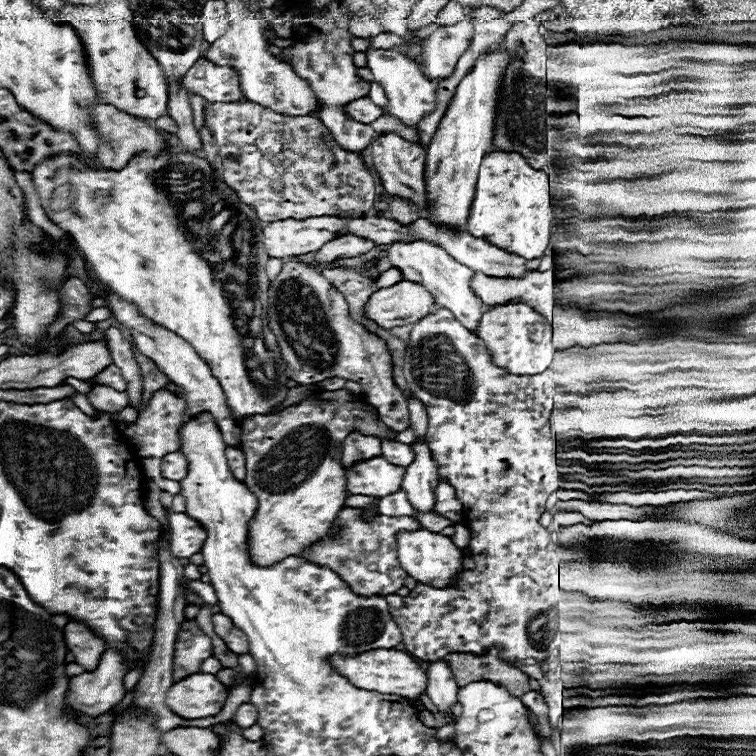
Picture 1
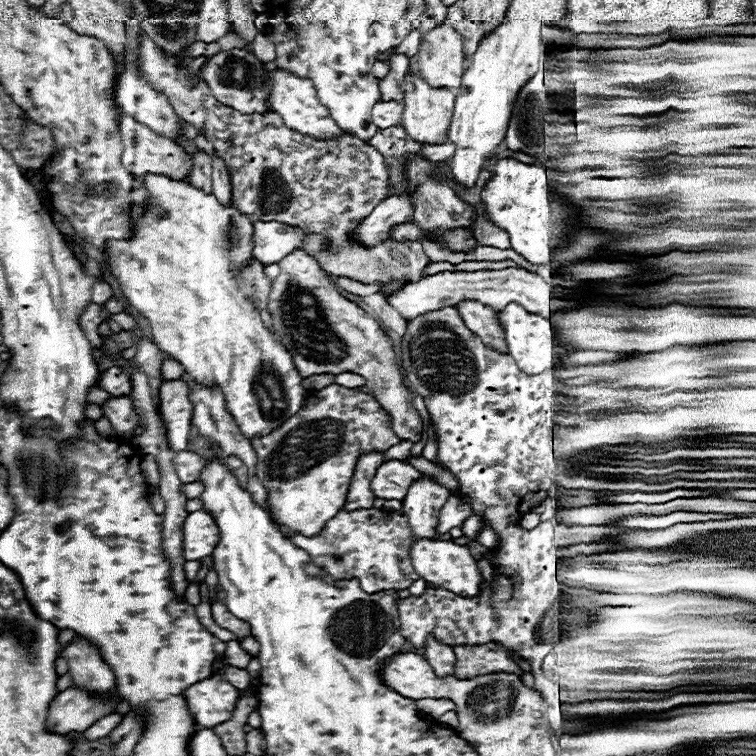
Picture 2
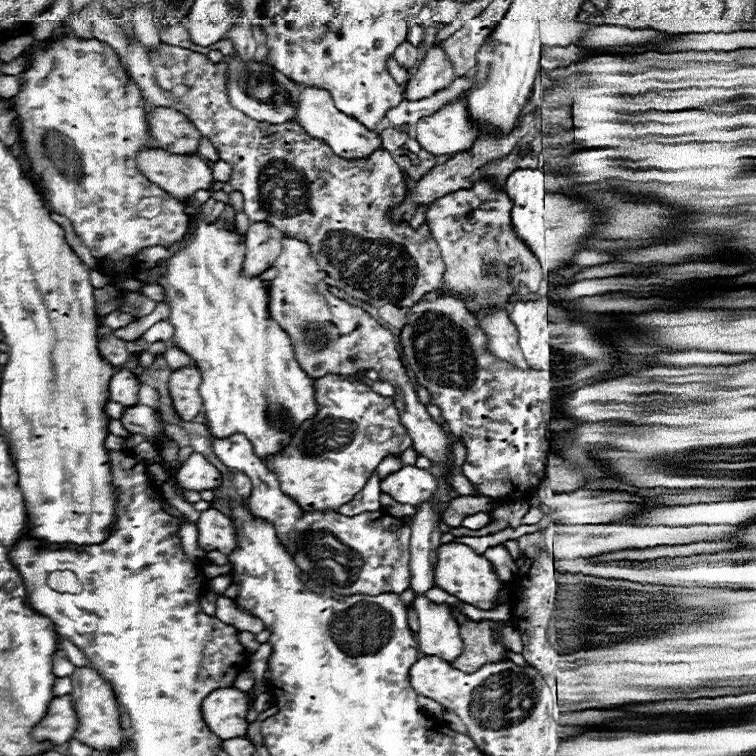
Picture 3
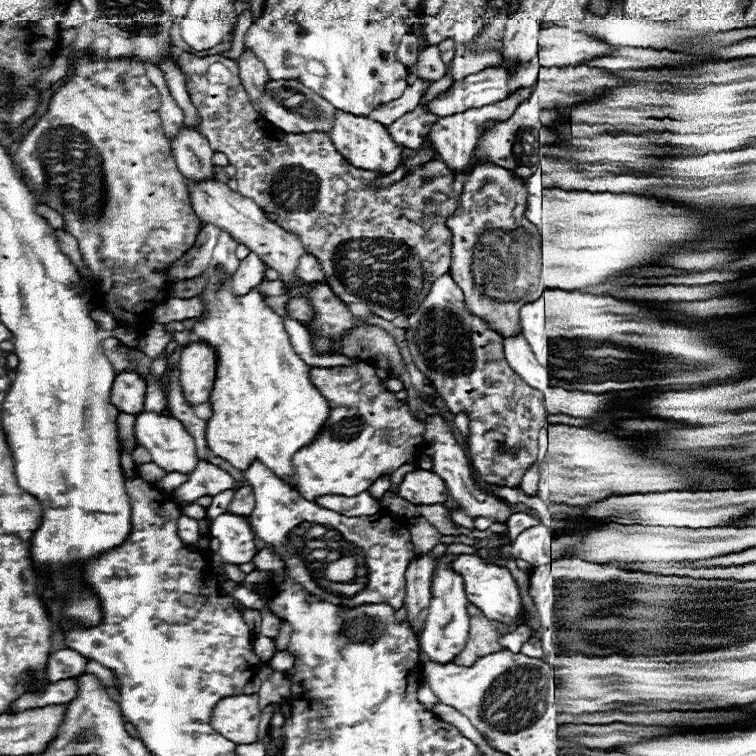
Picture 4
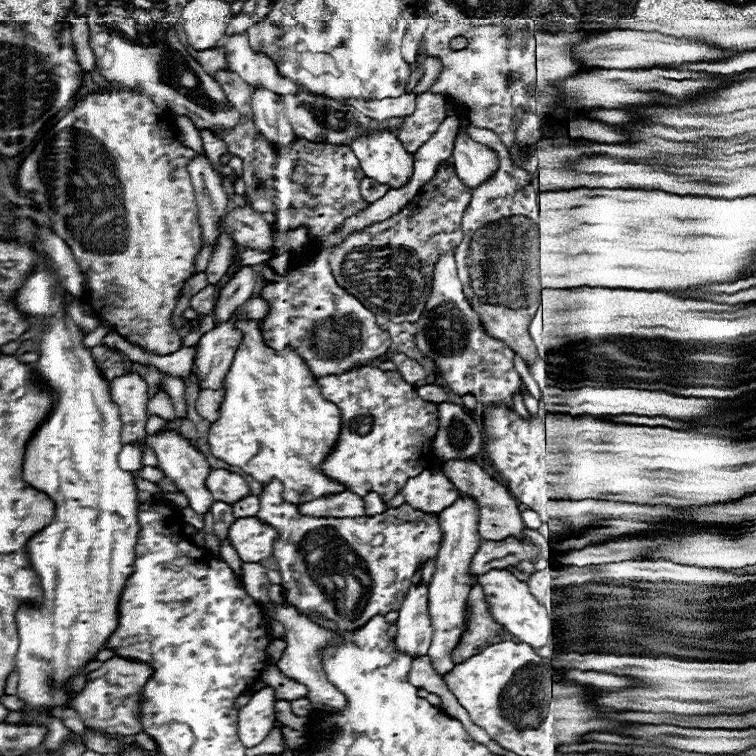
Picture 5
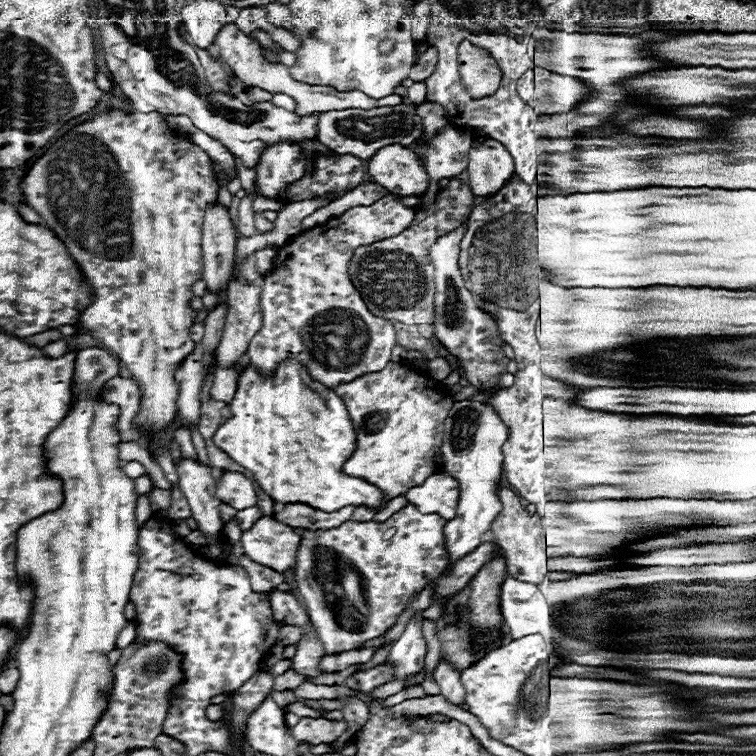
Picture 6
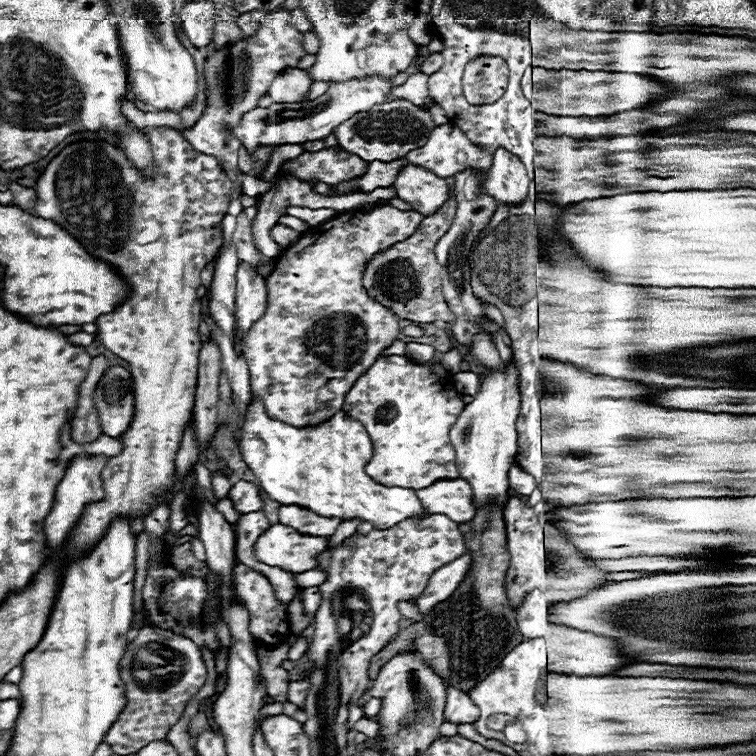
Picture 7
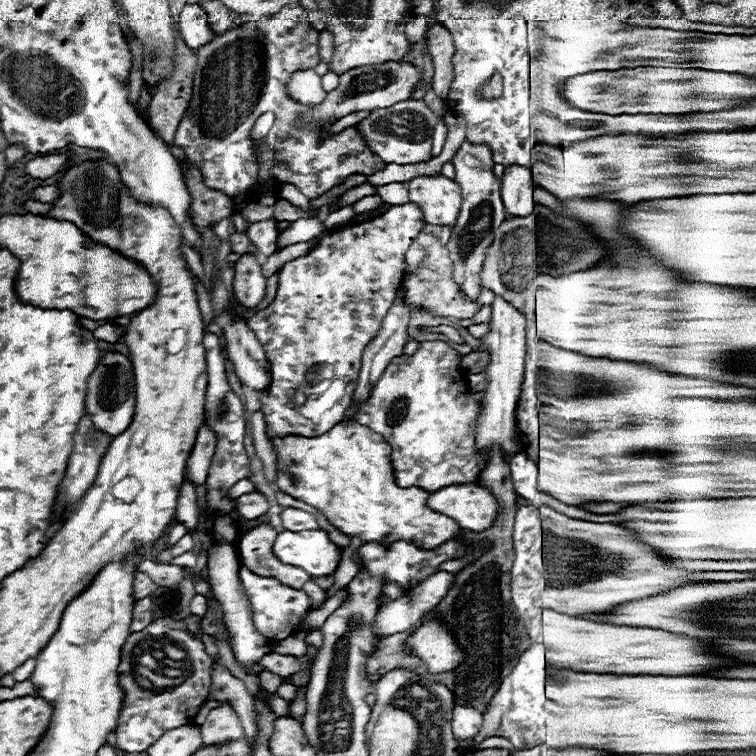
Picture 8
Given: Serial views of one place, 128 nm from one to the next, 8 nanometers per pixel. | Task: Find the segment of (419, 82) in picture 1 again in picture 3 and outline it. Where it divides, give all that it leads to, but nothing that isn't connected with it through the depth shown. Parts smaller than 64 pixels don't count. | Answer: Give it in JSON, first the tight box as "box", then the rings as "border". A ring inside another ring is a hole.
{"box":[416,102,482,156],"border":[[[464,102],[444,106],[440,112],[416,122],[416,140],[434,156],[454,156],[472,148],[482,128],[470,120]]]}

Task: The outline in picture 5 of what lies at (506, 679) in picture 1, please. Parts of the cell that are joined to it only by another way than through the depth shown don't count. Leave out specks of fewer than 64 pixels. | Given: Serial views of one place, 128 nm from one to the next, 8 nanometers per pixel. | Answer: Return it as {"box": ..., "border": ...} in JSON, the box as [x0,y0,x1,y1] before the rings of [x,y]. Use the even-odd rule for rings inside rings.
{"box":[452,584,510,664],"border":[[[474,584],[470,588],[466,618],[468,618],[466,630],[460,636],[458,646],[452,650],[452,660],[456,664],[468,660],[470,656],[480,654],[488,644],[504,642],[510,638],[506,628],[492,618],[480,584]]]}

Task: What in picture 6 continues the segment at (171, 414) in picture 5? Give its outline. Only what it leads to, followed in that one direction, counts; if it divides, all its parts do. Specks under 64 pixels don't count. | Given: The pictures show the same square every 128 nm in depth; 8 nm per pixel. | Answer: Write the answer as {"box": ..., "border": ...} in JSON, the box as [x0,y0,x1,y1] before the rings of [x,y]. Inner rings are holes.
{"box":[174,427,198,460],"border":[[[186,427],[176,428],[174,430],[174,437],[177,444],[180,445],[179,447],[184,457],[190,458],[193,460],[198,460],[198,455],[193,446],[190,430],[188,430],[188,428]]]}

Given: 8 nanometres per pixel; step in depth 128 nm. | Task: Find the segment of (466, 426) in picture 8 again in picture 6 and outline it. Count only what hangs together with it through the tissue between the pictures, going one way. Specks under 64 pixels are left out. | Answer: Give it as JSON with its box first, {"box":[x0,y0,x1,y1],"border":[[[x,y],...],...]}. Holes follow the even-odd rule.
{"box":[336,360,456,498],"border":[[[392,360],[378,372],[340,384],[336,394],[344,400],[358,436],[358,446],[348,464],[344,464],[344,472],[368,480],[384,490],[388,498],[402,496],[410,488],[424,484],[428,476],[440,472],[444,466],[440,454],[444,420],[456,402],[442,388],[432,376]]]}

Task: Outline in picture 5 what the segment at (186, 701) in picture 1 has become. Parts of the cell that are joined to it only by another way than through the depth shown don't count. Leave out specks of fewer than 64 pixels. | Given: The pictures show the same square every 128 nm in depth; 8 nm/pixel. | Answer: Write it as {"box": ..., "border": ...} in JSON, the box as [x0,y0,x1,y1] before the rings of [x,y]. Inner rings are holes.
{"box":[238,686,274,748],"border":[[[266,686],[260,692],[252,694],[252,700],[238,710],[238,738],[246,748],[258,746],[274,728],[274,688]]]}

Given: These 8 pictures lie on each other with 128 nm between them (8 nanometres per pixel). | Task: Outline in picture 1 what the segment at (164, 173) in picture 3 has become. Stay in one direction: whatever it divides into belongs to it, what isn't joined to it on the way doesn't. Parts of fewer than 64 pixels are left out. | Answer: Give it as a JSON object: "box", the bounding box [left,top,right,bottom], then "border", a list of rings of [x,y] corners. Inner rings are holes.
{"box":[92,104,170,170],"border":[[[98,104],[92,114],[94,114],[96,128],[98,128],[98,132],[100,132],[100,136],[102,136],[102,142],[104,142],[104,144],[100,144],[100,148],[98,148],[98,160],[100,160],[100,164],[102,164],[104,168],[122,170],[124,166],[128,166],[130,158],[132,158],[134,154],[138,154],[138,152],[144,152],[144,150],[146,150],[150,156],[156,158],[156,156],[160,156],[164,150],[170,148],[166,136],[164,136],[158,128],[154,128],[150,122],[140,120],[140,118],[134,118],[134,116],[118,110],[118,108],[112,108],[110,104]]]}

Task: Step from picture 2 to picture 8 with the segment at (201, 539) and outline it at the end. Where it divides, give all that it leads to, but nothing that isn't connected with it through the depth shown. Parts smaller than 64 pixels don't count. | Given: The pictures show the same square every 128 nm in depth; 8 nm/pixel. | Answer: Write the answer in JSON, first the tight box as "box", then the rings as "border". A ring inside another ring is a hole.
{"box":[274,528,342,578],"border":[[[322,528],[286,532],[284,536],[276,538],[274,552],[280,556],[280,562],[304,568],[312,578],[334,574],[342,554]]]}

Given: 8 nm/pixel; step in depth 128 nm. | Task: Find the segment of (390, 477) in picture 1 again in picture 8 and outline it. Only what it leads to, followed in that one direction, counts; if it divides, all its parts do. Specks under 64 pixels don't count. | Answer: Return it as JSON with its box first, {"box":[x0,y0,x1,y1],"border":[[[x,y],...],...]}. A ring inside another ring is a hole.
{"box":[428,484,498,532],"border":[[[466,484],[460,488],[442,488],[440,492],[432,492],[428,500],[430,508],[436,508],[436,512],[444,512],[446,516],[452,516],[462,528],[472,532],[482,532],[490,528],[498,518],[498,500],[496,496],[478,484]]]}

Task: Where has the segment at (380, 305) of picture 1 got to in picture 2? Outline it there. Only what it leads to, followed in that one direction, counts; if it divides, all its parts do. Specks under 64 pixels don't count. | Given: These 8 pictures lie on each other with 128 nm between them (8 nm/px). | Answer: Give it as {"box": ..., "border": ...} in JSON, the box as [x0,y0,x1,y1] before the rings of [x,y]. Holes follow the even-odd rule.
{"box":[388,268,552,320],"border":[[[506,268],[506,270],[478,270],[478,272],[440,272],[434,276],[426,276],[420,282],[408,284],[398,294],[388,298],[388,302],[406,320],[414,320],[418,314],[424,314],[428,310],[454,306],[462,300],[478,300],[494,310],[506,308],[510,302],[516,302],[528,308],[528,312],[540,312],[542,316],[550,316],[552,290],[550,284],[546,284],[544,278],[538,274],[532,274],[524,268]]]}

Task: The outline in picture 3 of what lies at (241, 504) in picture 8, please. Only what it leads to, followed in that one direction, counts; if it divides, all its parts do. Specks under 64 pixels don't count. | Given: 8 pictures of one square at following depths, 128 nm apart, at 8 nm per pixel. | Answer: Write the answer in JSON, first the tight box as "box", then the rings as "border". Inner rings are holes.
{"box":[178,454,222,492],"border":[[[192,454],[184,466],[178,470],[178,482],[186,490],[202,492],[202,490],[216,490],[222,486],[222,474],[200,454]]]}

